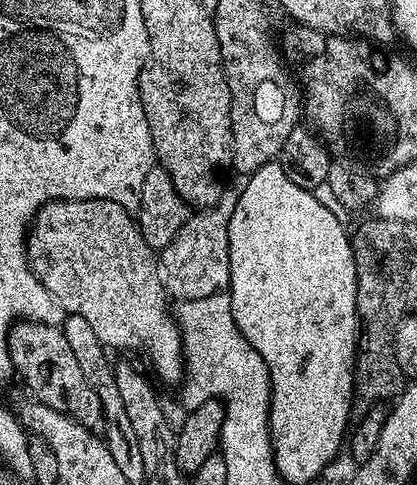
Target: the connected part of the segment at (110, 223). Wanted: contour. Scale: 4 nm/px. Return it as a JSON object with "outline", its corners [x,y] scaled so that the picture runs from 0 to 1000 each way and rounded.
{"outline":[[[120,412],[113,421],[82,443],[82,458],[67,472],[62,491],[62,534],[72,540],[72,555],[86,565],[86,573],[125,606],[125,614],[137,623],[141,637],[151,645],[189,652],[221,672],[221,682],[240,705],[252,709],[257,720],[305,718],[312,726],[343,726],[360,740],[360,751],[400,784],[403,790],[424,794],[441,773],[441,744],[436,740],[436,682],[427,676],[427,662],[417,658],[410,637],[398,635],[403,612],[398,606],[398,588],[384,559],[384,536],[374,526],[372,513],[345,499],[336,482],[324,447],[302,435],[297,425],[288,425],[266,412]]]}

